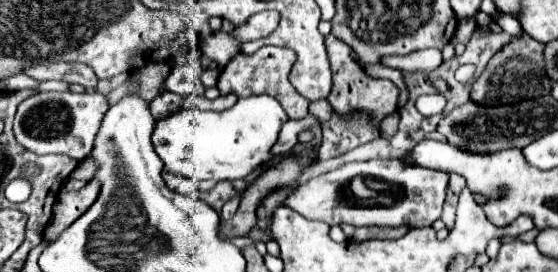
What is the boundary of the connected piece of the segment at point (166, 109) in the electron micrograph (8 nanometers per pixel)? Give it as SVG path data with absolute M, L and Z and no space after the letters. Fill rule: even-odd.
M164 92L164 94L158 94L150 104L152 104L154 120L162 120L182 108L182 96L172 94L172 92Z

